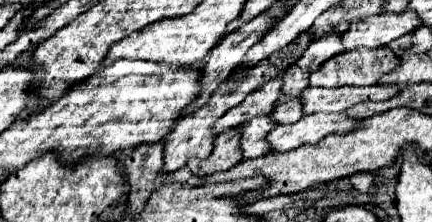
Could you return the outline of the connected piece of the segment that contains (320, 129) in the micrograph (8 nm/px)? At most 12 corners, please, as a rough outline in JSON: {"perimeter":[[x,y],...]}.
{"perimeter":[[311,113],[299,123],[277,125],[271,151],[319,143],[349,133],[359,121],[345,113]]}

